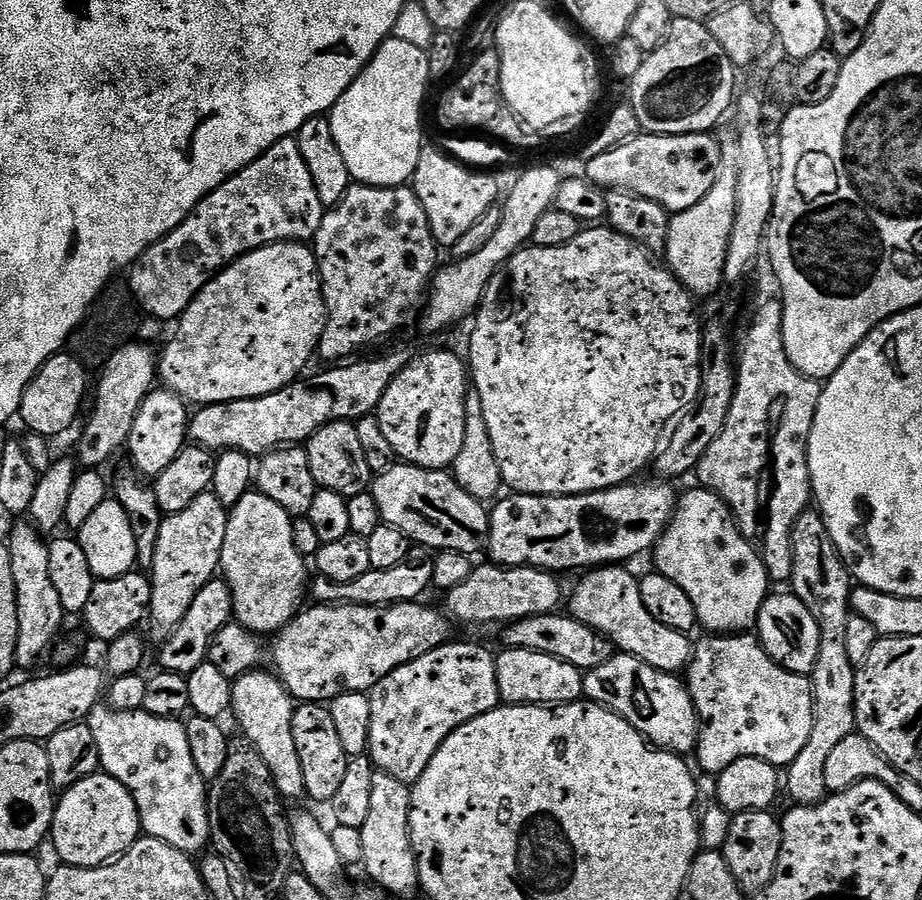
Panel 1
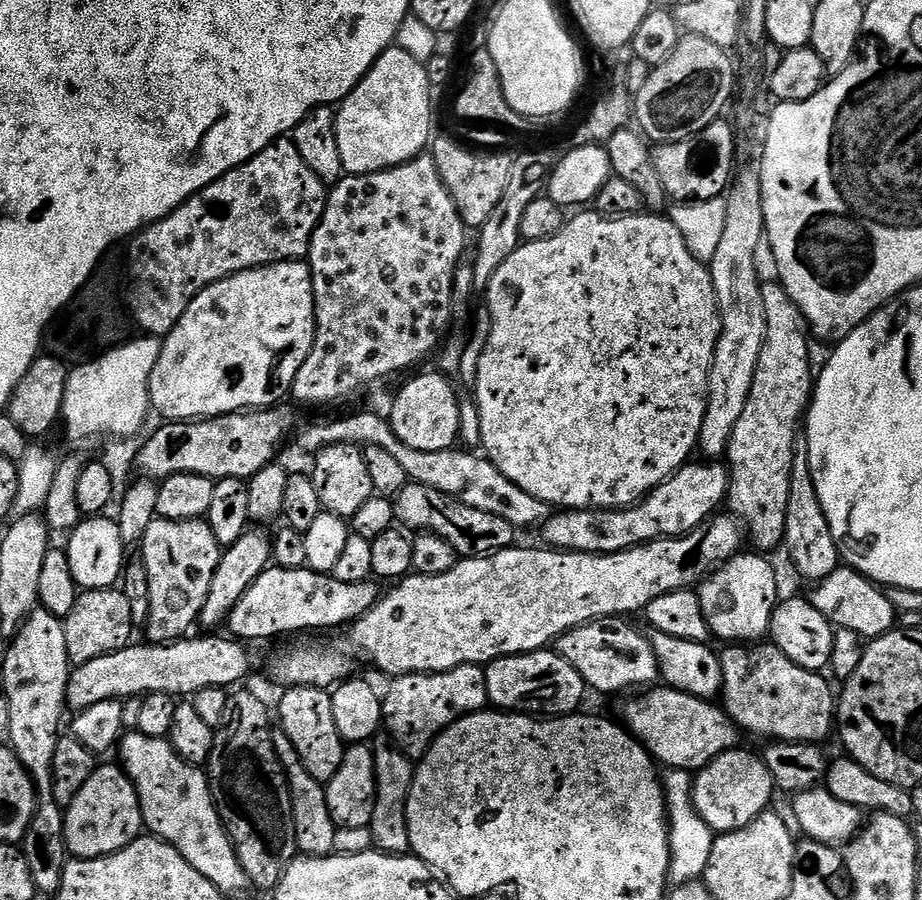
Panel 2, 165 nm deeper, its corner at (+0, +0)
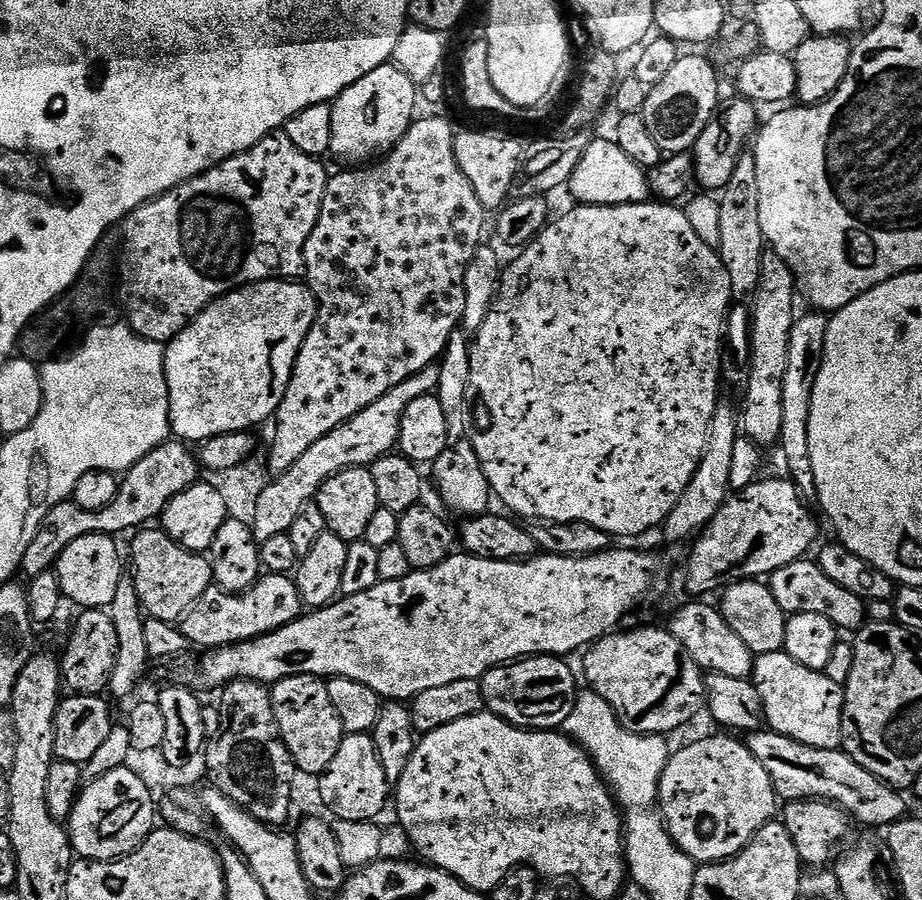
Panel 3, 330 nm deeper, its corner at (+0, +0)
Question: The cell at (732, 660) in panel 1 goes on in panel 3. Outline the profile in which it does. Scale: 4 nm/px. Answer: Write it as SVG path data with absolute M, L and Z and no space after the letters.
M781 650L774 654L756 656L750 677L762 698L767 727L778 734L794 738L818 750L834 750L842 744L842 714L844 689L830 682L823 672L815 672L790 658Z

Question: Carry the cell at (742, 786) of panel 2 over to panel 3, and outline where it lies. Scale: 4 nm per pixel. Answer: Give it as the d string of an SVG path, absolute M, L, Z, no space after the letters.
M720 734L724 736L708 736L705 740L696 740L693 744L688 744L685 748L680 748L671 753L668 758L668 765L660 779L660 815L664 818L664 825L668 827L668 833L672 839L672 843L683 849L684 853L690 859L695 860L697 865L701 864L717 864L720 860L728 860L732 856L737 856L745 846L754 838L754 834L758 834L758 830L762 826L766 826L768 821L773 819L778 812L778 797L770 774L766 774L766 770L762 770L762 762L758 762L758 758L754 758L754 754L750 754L747 743L743 739L737 738L732 734Z

